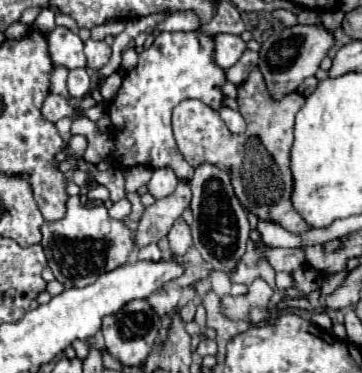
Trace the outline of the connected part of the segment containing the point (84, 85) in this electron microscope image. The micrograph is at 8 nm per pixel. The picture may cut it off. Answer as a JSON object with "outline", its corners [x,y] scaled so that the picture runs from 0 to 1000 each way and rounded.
{"outline":[[[202,185],[191,190],[191,212],[185,212],[185,239],[191,239],[191,255],[196,260],[229,260],[246,249],[251,239],[251,212],[240,201],[235,185]]]}

